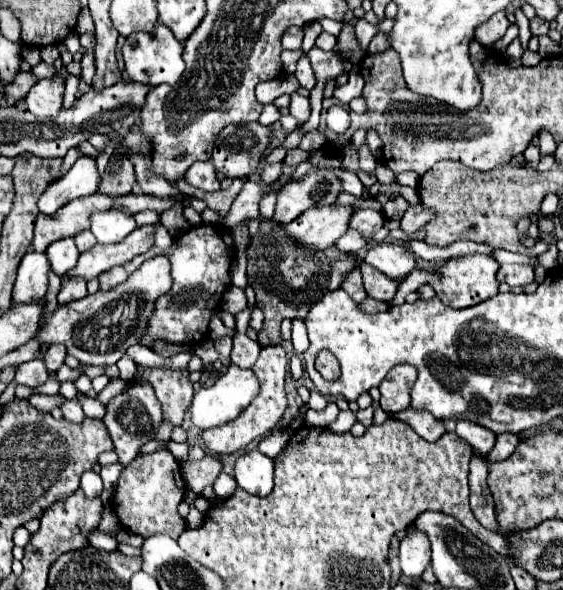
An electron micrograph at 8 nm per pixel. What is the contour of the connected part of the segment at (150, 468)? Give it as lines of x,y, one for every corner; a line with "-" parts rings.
160,448
152,454
136,456
136,460
132,460
132,464
122,470
114,490
112,510
118,516
122,528
134,534
148,538
152,534
164,532
176,540
186,530
186,522
178,514
178,504
182,502
184,494
186,488
180,474
180,464
166,448

